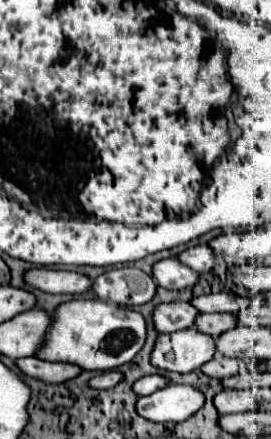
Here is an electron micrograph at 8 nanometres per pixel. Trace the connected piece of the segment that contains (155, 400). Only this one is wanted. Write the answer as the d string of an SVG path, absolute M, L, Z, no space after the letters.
M171 384L149 396L141 396L137 412L153 422L183 422L201 410L203 400L205 396L195 386Z

